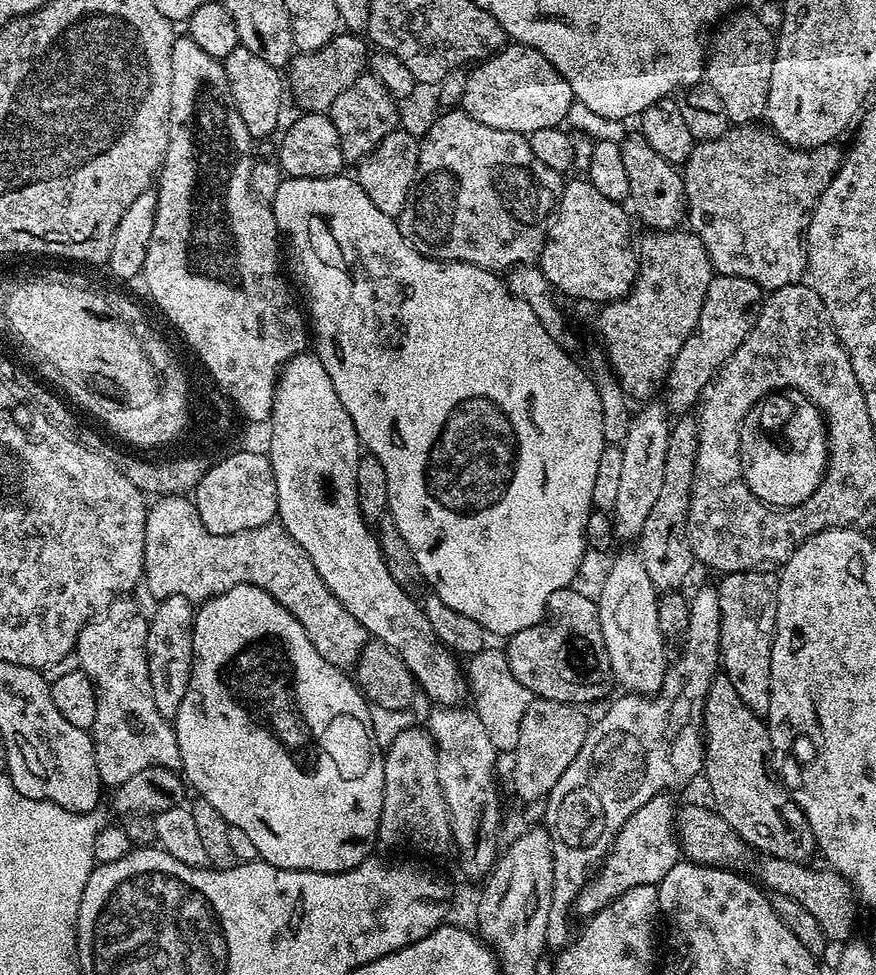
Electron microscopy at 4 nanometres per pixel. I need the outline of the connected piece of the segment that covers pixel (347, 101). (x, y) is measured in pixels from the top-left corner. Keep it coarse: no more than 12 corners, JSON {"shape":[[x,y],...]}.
{"shape":[[371,74],[354,78],[326,115],[348,162],[400,123],[398,101]]}

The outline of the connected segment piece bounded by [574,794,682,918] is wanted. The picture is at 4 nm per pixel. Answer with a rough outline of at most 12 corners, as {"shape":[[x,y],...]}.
{"shape":[[650,798],[576,895],[591,918],[680,863],[678,808]]}

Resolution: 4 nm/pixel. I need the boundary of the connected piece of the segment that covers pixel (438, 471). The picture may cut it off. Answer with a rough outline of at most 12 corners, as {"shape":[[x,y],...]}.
{"shape":[[351,175],[270,207],[423,583],[485,633],[586,553],[599,387]]}

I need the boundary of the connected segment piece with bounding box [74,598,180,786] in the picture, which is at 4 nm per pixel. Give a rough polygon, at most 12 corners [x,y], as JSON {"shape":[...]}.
{"shape":[[117,598],[74,653],[96,688],[100,778],[180,768],[154,706],[148,620]]}

